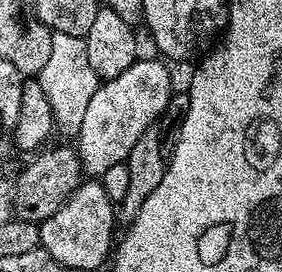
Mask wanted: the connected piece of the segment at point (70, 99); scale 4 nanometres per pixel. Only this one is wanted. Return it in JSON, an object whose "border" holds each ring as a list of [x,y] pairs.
{"border":[[[52,34],[49,60],[45,63],[37,79],[49,98],[50,106],[53,107],[55,125],[59,135],[65,139],[73,139],[78,136],[81,122],[85,119],[86,108],[89,100],[99,89],[101,79],[89,64],[87,43],[84,38],[73,35]]]}

